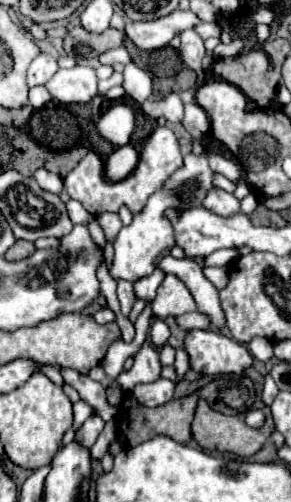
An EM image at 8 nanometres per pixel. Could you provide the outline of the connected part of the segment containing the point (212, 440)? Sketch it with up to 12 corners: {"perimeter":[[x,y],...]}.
{"perimeter":[[198,400],[192,436],[204,450],[252,456],[274,432],[264,428],[242,414],[224,416]]}

